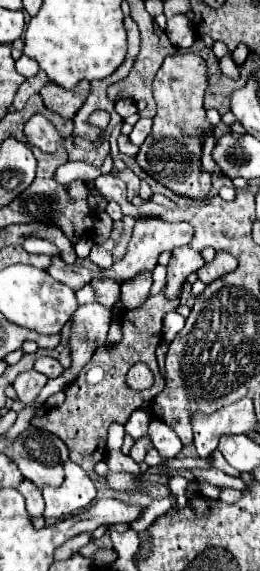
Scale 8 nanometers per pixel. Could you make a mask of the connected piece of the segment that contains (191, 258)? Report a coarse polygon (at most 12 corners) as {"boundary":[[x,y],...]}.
{"boundary":[[189,245],[175,249],[167,265],[167,299],[181,295],[187,275],[203,265]]}

